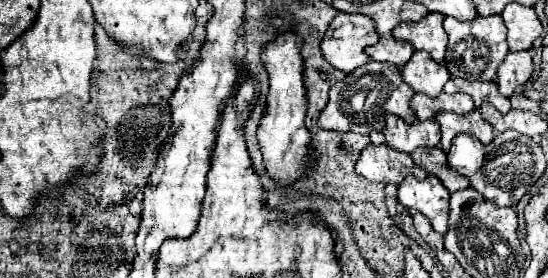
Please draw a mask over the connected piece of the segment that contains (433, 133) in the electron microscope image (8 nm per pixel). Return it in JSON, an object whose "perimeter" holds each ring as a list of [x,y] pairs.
{"perimeter":[[[386,116],[386,128],[382,130],[382,134],[386,136],[386,144],[406,154],[422,146],[438,146],[440,140],[438,124],[434,120],[416,120],[414,124],[406,124],[398,116]]]}

